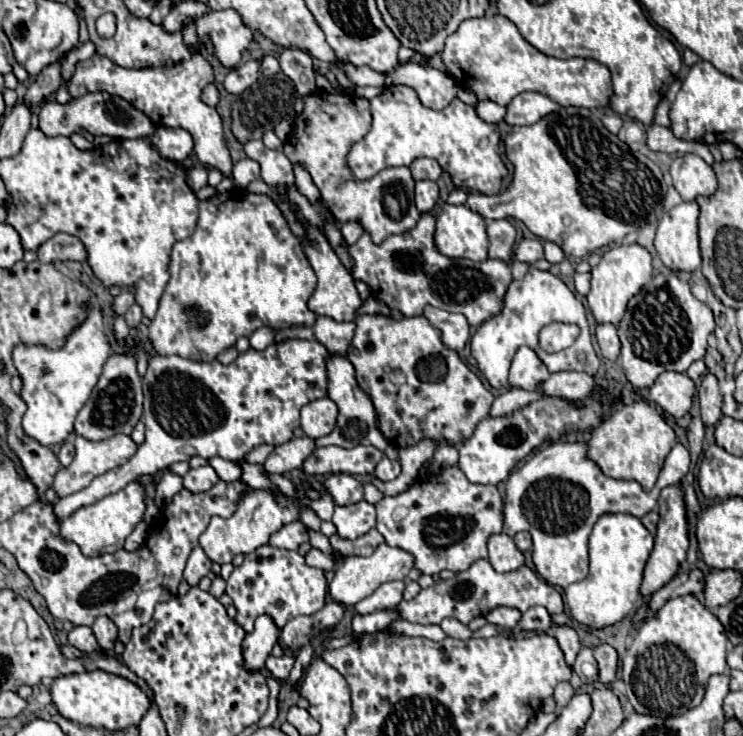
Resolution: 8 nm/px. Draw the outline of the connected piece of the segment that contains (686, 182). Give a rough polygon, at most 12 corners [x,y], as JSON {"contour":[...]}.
{"contour":[[678,155],[670,175],[684,201],[712,195],[712,167],[698,155]]}

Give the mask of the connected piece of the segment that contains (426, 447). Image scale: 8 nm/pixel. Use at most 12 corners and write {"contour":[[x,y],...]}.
{"contour":[[428,439],[400,447],[402,468],[394,481],[385,483],[372,474],[384,495],[406,491],[418,480],[419,469],[436,445]]}

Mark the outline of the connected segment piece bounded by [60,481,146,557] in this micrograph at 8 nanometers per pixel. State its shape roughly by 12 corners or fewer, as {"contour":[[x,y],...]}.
{"contour":[[134,481],[60,523],[86,557],[116,553],[142,521]]}

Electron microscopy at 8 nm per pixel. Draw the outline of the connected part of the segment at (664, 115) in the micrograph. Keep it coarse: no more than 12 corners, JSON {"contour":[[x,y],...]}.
{"contour":[[666,97],[656,107],[654,121],[658,125],[670,125],[668,109],[670,101]]}

